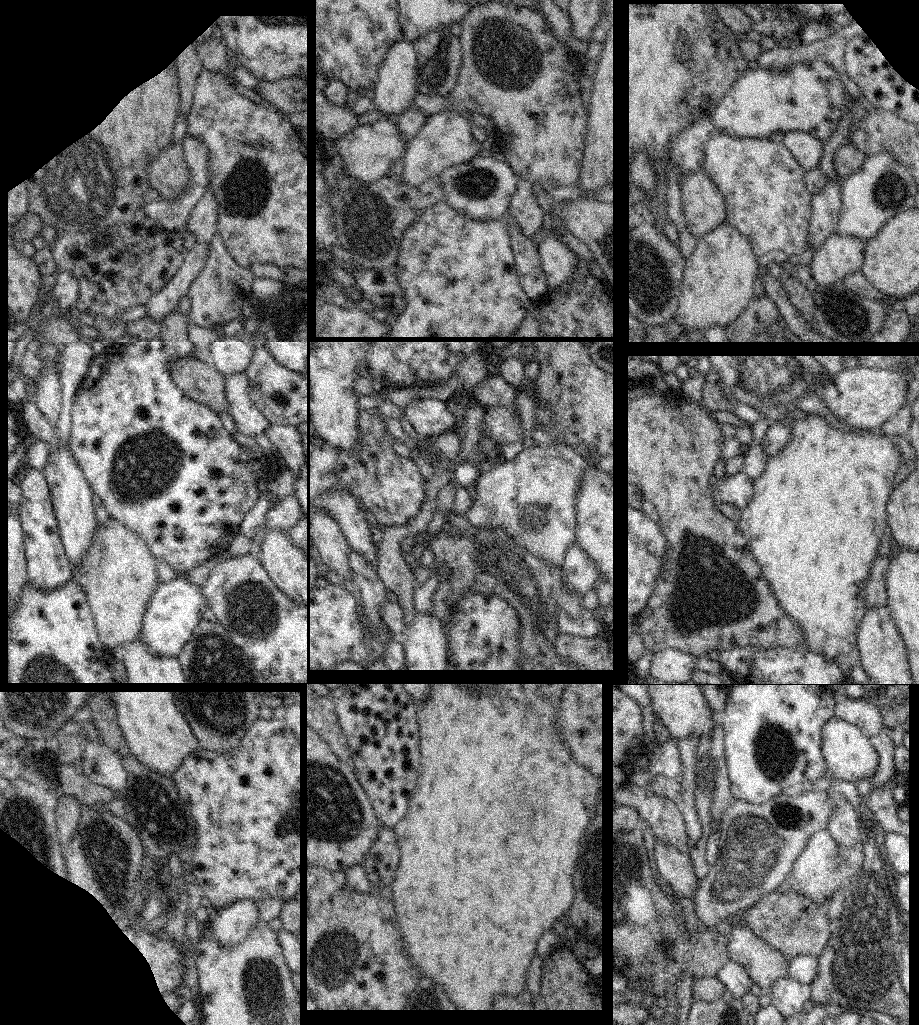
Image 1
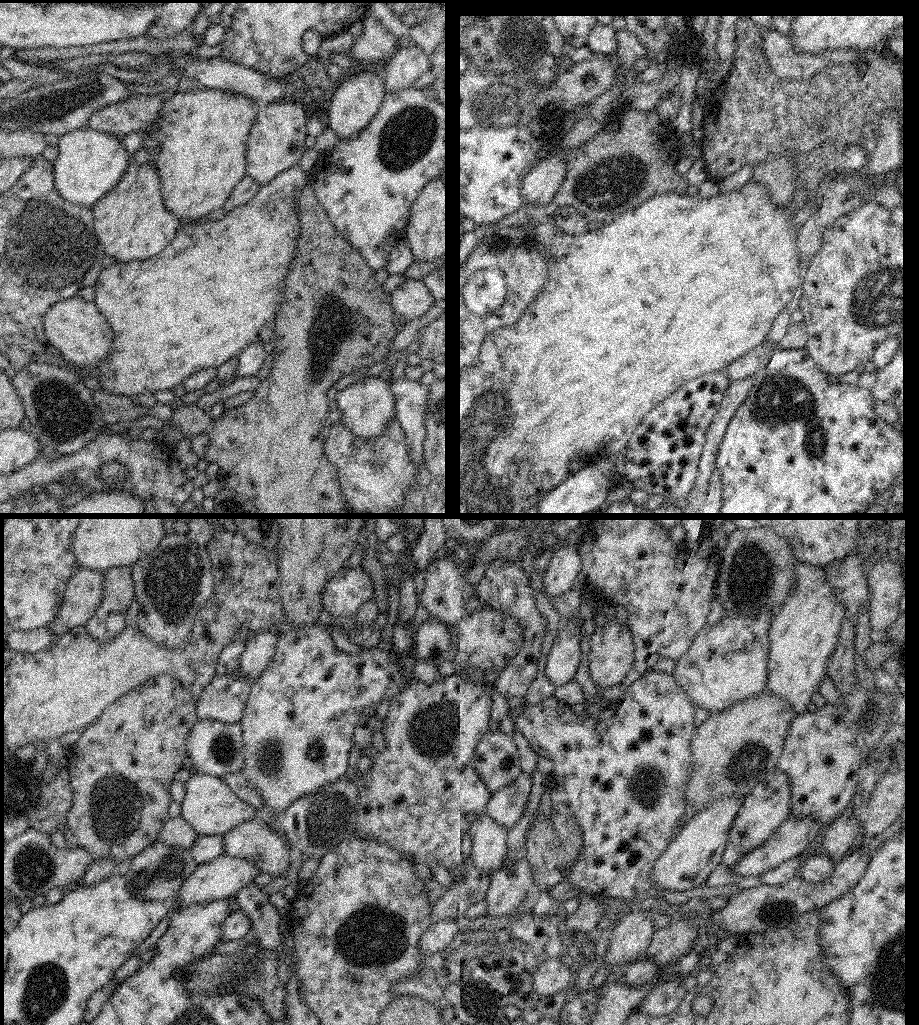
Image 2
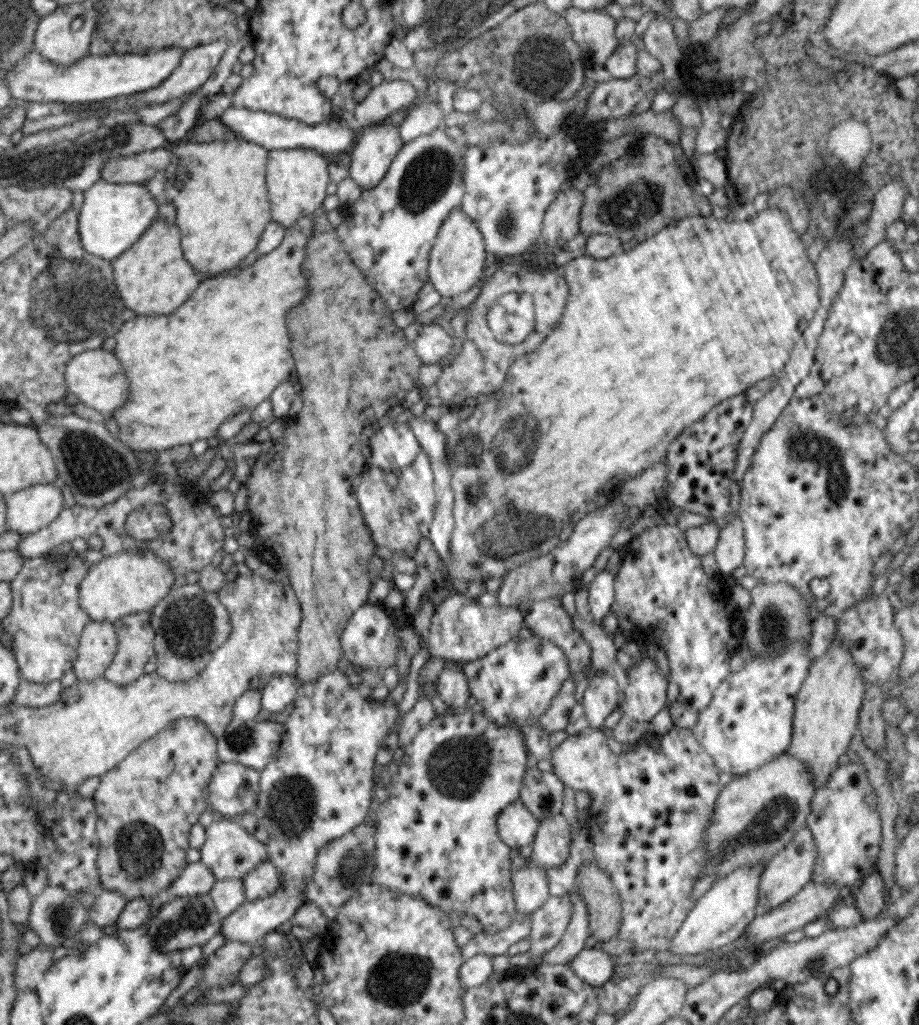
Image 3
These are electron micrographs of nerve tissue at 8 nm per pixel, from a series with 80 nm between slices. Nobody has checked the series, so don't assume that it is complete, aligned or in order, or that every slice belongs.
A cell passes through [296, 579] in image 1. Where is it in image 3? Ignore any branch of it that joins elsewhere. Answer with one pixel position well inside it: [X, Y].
[646, 691]

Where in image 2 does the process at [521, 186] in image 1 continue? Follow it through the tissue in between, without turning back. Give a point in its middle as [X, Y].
[224, 700]

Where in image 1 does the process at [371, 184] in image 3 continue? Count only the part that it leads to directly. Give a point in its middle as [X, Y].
[849, 756]

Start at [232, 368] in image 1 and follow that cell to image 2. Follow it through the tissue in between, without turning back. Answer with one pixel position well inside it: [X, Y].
[489, 852]

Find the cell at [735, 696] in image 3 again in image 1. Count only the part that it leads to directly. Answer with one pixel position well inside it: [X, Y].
[174, 612]

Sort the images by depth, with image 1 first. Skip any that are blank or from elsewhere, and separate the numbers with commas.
1, 2, 3

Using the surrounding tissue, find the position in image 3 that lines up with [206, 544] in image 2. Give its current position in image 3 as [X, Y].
[220, 590]

